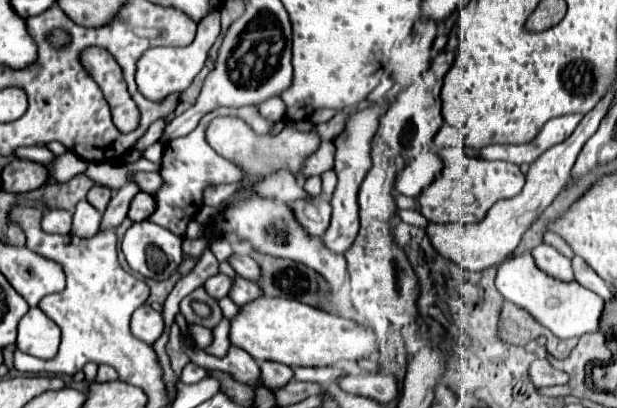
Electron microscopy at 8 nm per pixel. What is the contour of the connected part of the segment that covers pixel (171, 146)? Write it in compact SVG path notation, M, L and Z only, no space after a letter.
M255 105L253 107L239 107L239 109L217 107L211 113L207 113L189 135L169 141L163 149L161 171L159 171L161 177L165 179L165 183L161 189L153 193L154 199L157 199L157 211L149 217L149 221L153 221L153 223L157 223L157 225L161 225L161 227L165 227L177 235L185 235L187 223L201 209L201 203L203 203L201 195L209 183L239 183L243 179L241 168L215 153L205 141L205 129L207 129L209 121L215 117L223 117L223 115L243 119L257 135L267 135L273 129L273 121L263 117Z

